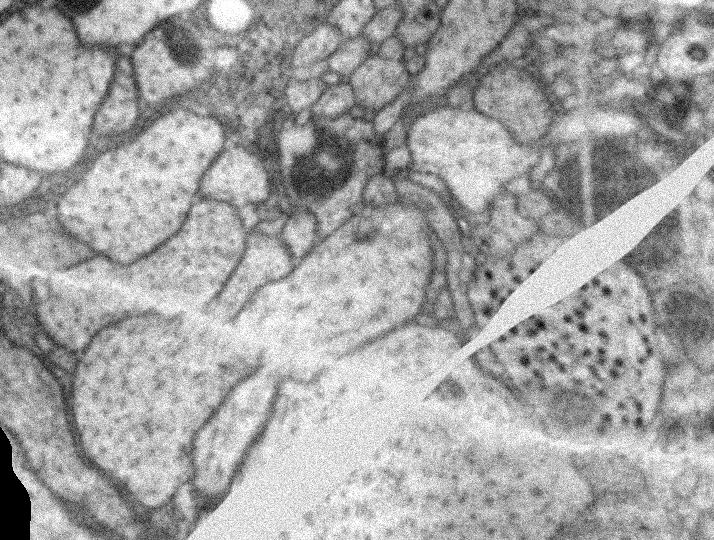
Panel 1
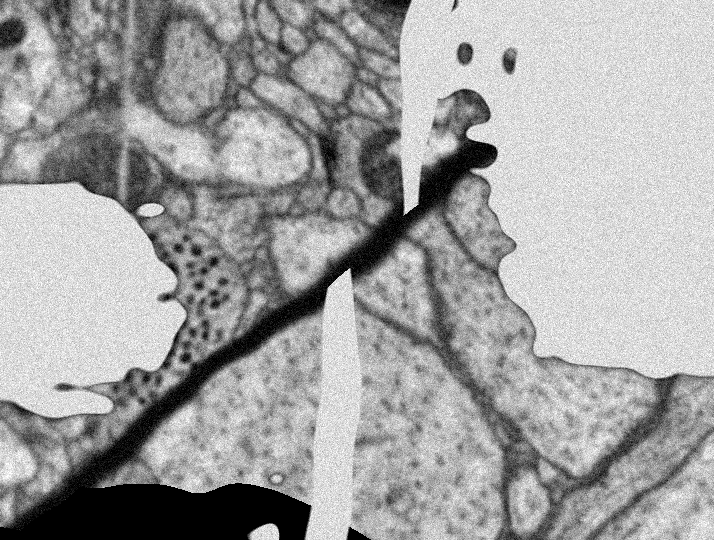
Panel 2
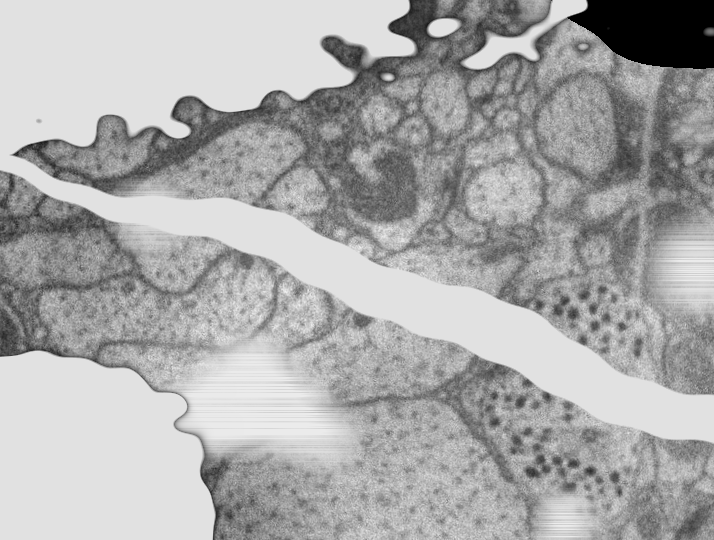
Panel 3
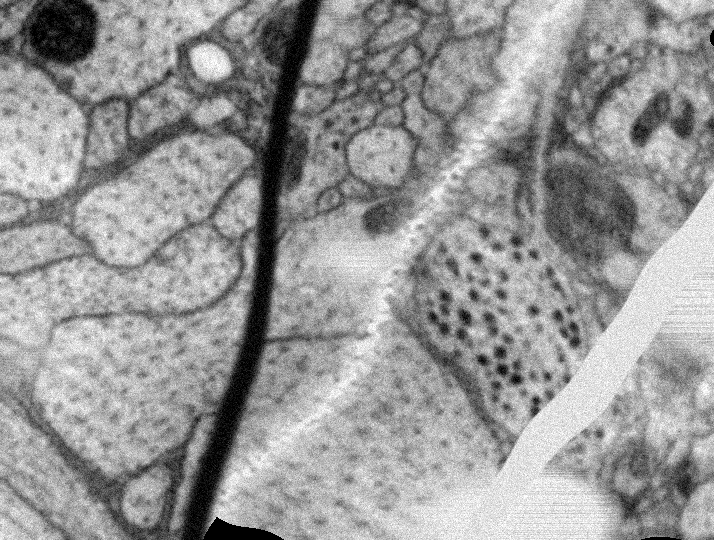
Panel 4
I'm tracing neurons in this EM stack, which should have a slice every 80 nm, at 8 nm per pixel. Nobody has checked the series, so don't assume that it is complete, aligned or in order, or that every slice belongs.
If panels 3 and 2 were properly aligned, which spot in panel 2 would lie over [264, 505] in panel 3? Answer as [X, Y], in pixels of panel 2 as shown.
[446, 446]

